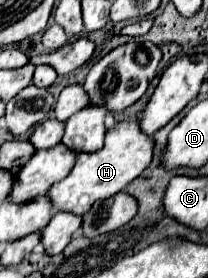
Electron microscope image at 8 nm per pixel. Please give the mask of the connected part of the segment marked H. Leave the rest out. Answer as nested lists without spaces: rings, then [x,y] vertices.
[[[117,122],[105,136],[105,146],[93,154],[81,154],[75,160],[69,176],[49,188],[49,198],[53,208],[59,212],[71,212],[83,216],[97,200],[107,200],[113,194],[121,192],[131,180],[135,180],[153,158],[153,140],[151,136],[139,130],[139,122]]]

